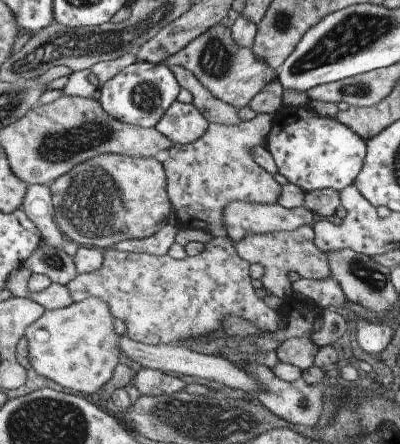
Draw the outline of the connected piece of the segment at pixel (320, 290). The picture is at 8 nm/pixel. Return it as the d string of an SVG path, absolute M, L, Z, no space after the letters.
M331 275L322 279L300 278L291 283L291 289L300 292L320 310L327 307L346 309L344 303L347 299L343 296L339 283Z

